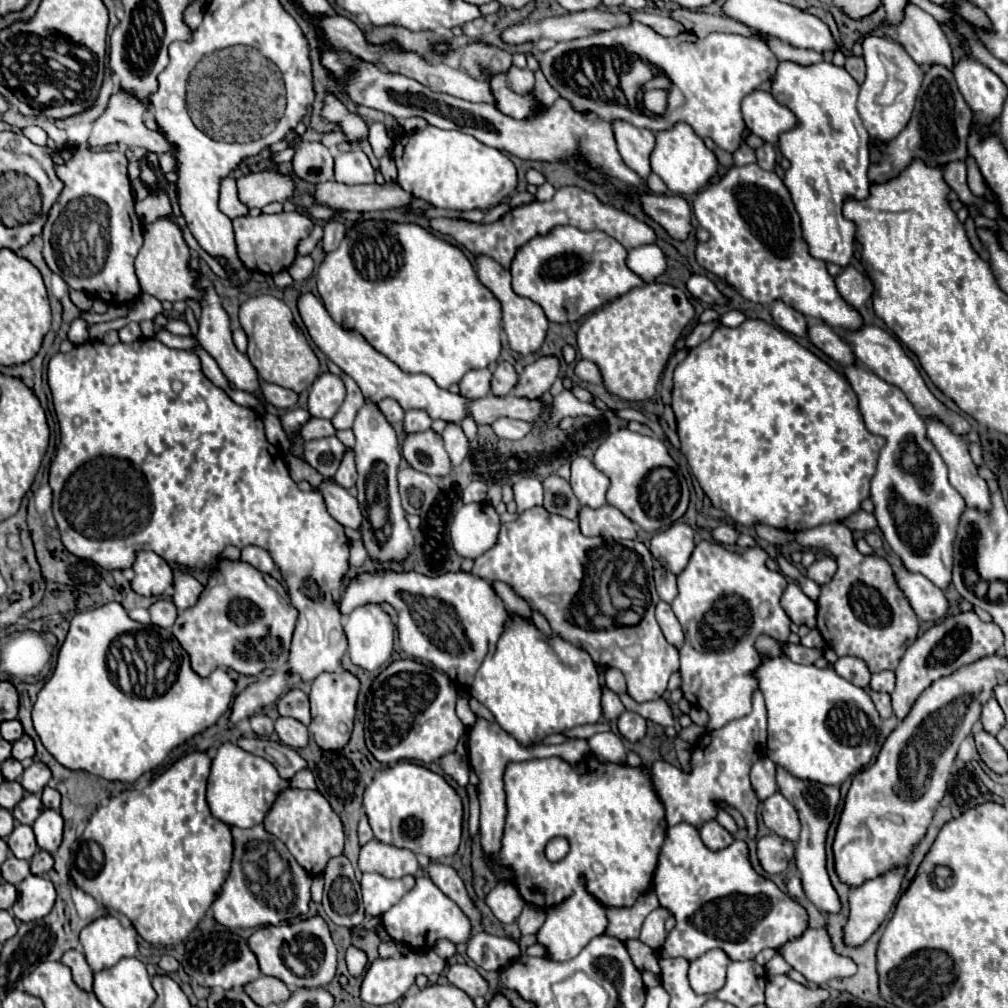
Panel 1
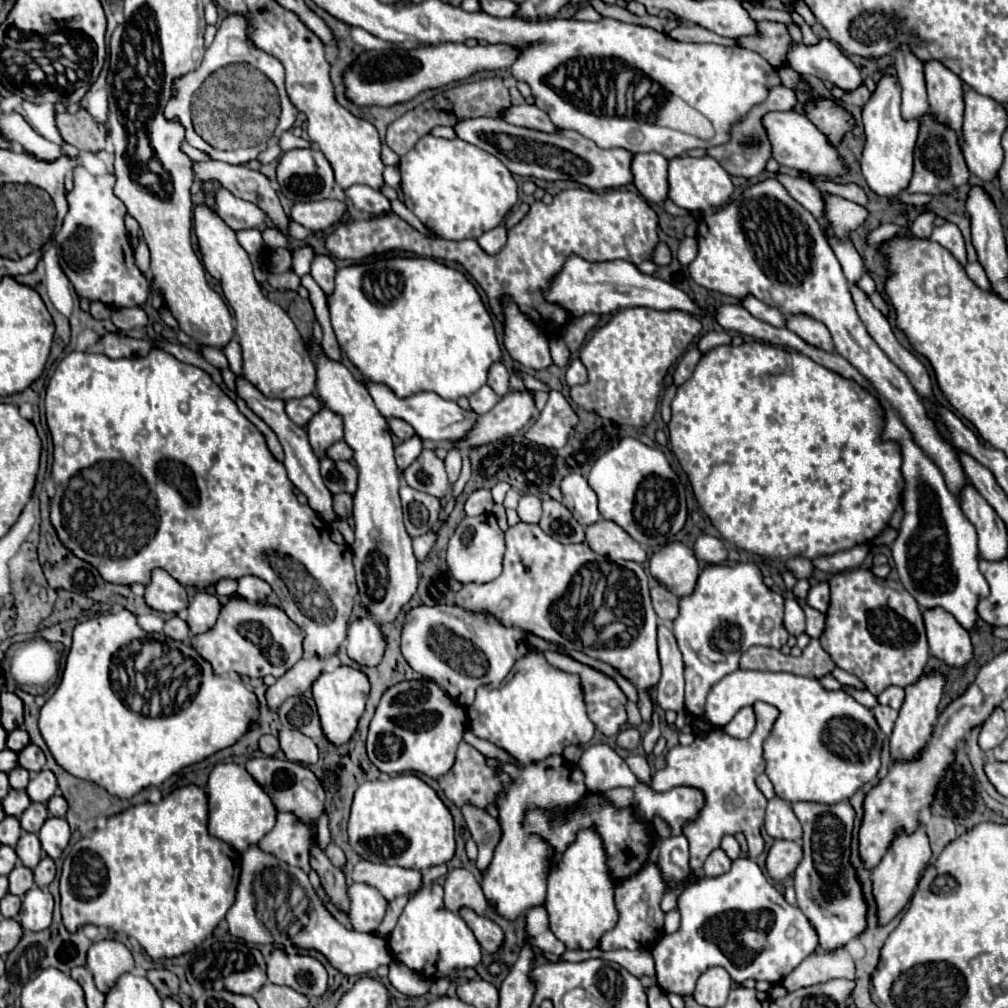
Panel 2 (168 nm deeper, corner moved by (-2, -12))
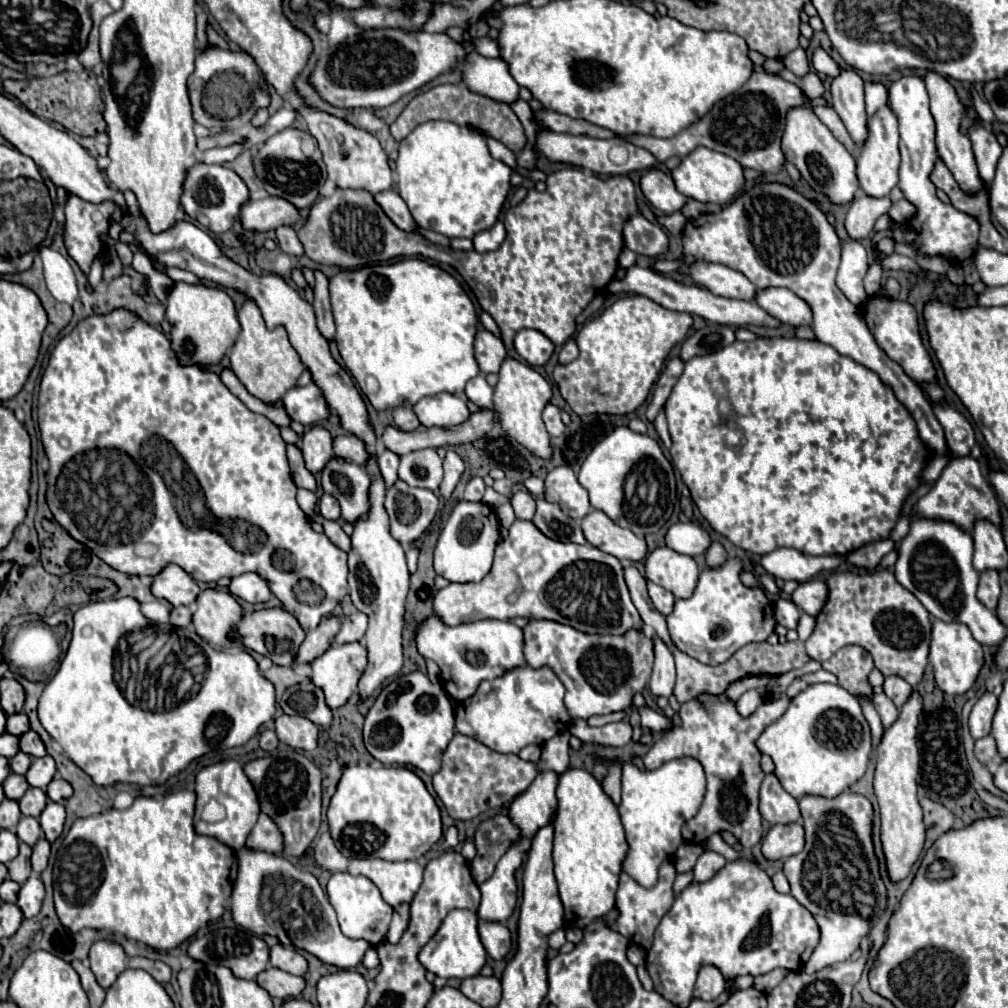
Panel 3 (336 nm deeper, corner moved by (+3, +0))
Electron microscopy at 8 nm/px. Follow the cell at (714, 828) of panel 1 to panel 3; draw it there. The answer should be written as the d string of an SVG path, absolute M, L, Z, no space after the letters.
M705 850L699 856L699 860L697 860L695 868L693 868L695 882L707 882L707 880L711 880L725 864L727 864L727 860L721 854L711 852L711 850Z

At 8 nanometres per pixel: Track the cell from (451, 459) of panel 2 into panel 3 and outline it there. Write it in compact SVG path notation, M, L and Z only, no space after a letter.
M449 450L445 460L443 460L443 470L445 470L445 476L443 476L443 482L441 482L441 496L445 500L449 500L457 482L459 482L459 478L461 478L461 474L463 474L463 470L465 470L463 460L455 452Z

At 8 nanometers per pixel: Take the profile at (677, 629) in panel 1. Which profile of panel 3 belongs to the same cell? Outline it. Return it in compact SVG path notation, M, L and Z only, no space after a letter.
M653 636L653 642L655 642L655 666L653 666L649 688L653 696L669 698L675 686L673 656L669 656L669 650L665 648L665 644L661 644L661 640L657 640L657 636Z

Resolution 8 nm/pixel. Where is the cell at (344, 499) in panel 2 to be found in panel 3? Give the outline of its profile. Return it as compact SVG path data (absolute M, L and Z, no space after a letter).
M323 494L319 500L319 512L323 518L327 520L337 520L339 518L339 508L337 508L337 500L333 500L333 496Z

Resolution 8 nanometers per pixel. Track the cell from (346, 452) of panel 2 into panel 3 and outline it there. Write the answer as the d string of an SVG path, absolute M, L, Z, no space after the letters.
M337 436L333 440L333 450L339 458L345 458L345 460L351 460L355 464L367 464L369 460L369 452L365 448L365 442L357 436Z

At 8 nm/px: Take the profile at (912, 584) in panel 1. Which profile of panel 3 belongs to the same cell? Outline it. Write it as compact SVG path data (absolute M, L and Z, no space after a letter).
M933 620L933 638L931 638L931 652L929 652L929 664L933 666L937 688L943 694L961 696L967 690L973 688L979 670L985 664L983 648L973 638L969 628L965 624L945 624L941 620Z

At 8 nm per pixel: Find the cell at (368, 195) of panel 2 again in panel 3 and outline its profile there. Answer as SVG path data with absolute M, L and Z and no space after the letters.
M389 190L389 192L375 194L375 200L377 200L377 204L381 204L381 208L385 210L385 214L393 220L393 224L397 224L401 230L415 232L419 228L417 222L413 220L413 216L411 216L407 204L403 202L403 198L397 192Z

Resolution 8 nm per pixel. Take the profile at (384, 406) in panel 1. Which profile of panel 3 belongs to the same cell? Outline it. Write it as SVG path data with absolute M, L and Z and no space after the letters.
M395 408L393 410L393 418L395 418L397 428L401 428L405 432L411 432L411 430L415 430L415 428L421 426L419 418L415 416L415 412L411 408Z

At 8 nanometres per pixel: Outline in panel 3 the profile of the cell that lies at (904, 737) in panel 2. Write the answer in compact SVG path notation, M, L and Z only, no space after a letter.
M913 696L899 708L899 718L891 728L885 730L883 740L877 748L877 768L875 768L875 796L881 810L881 842L887 858L887 870L893 882L903 880L911 866L923 852L925 826L923 812L919 806L917 790L920 778L920 752L917 748L917 724L921 714L921 696Z

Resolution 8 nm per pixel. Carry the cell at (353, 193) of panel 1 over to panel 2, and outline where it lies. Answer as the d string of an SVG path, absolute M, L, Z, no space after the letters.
M316 200L294 204L290 218L308 230L330 230L338 226L348 214L344 200Z

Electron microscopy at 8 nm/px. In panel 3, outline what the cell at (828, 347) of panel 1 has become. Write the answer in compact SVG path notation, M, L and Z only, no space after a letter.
M787 288L757 290L755 302L773 318L789 326L809 326L813 320L809 304L805 304L805 300L801 300L795 292Z

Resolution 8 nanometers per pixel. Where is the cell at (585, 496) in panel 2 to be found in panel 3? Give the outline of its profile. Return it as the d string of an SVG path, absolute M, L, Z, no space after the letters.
M569 466L553 468L545 478L545 500L555 500L563 506L567 516L583 518L591 510L587 490L579 484L575 472Z

